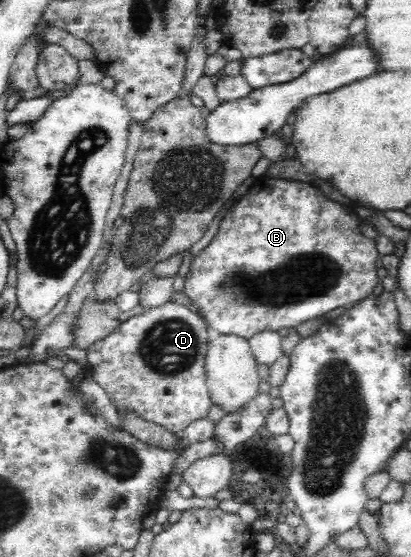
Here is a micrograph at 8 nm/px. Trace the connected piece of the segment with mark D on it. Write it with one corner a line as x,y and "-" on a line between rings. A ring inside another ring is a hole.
175,301
167,302
130,317
120,323
119,329
89,345
83,372
85,376
90,375
105,391
107,399
117,412
121,408
127,408
141,419
179,434
193,421
205,419
212,407
204,372
204,357
211,336
212,332
196,312
191,312
188,306

